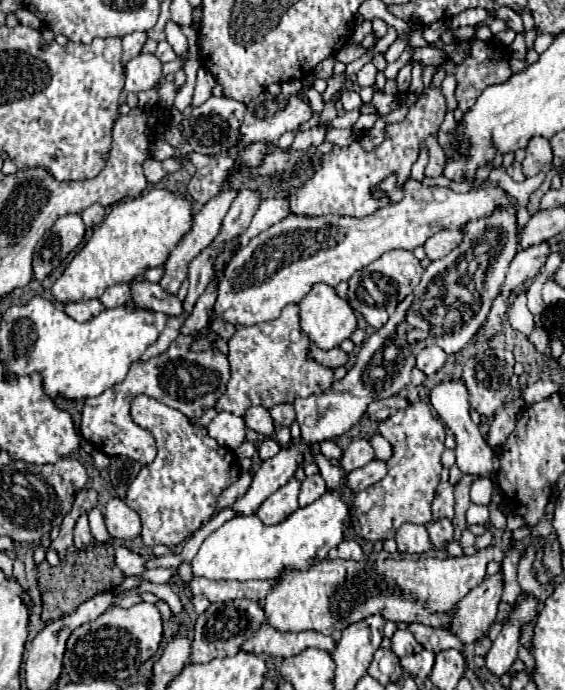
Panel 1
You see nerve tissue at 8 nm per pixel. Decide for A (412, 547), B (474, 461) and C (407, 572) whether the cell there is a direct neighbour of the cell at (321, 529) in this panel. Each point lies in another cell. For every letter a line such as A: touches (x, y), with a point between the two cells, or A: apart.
A: apart
B: apart
C: touches (302, 570)

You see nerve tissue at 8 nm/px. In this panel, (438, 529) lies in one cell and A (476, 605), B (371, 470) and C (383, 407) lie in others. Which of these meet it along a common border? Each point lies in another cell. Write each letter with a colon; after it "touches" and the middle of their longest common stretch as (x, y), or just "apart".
A: apart
B: apart
C: apart

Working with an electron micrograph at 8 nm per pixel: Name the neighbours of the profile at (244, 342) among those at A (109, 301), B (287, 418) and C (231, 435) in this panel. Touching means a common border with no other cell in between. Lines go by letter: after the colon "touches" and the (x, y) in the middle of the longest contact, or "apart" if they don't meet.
A: apart
B: touches (281, 403)
C: touches (231, 413)

